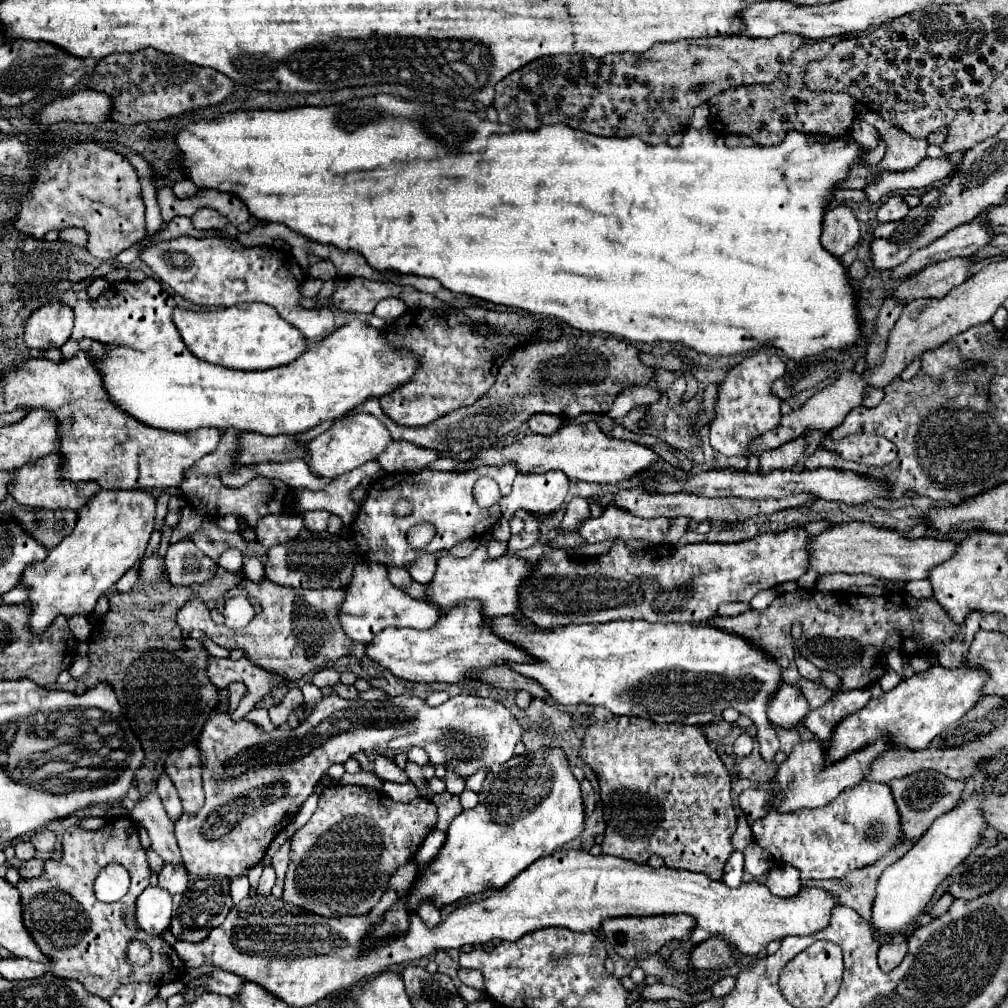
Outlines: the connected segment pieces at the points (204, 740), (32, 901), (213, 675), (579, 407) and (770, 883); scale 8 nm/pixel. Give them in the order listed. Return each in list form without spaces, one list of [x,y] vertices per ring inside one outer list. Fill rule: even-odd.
[[[330,694],[314,706],[312,716],[298,728],[264,732],[250,720],[234,722],[228,712],[210,710],[210,716],[202,728],[198,748],[206,766],[206,804],[198,814],[182,814],[176,824],[176,838],[182,852],[182,860],[188,872],[196,876],[220,876],[238,878],[248,868],[256,866],[270,842],[294,820],[302,802],[312,794],[320,776],[334,764],[346,762],[356,752],[366,750],[406,750],[420,746],[428,752],[430,764],[444,764],[446,768],[458,768],[456,774],[468,778],[478,768],[502,766],[514,756],[514,746],[520,740],[522,726],[510,714],[510,710],[492,698],[480,698],[470,694],[458,694],[442,706],[430,708],[416,696],[396,696],[384,702],[344,700]]]
[[[120,816],[120,818],[108,820],[108,824],[96,832],[84,830],[80,826],[68,828],[66,834],[62,836],[62,860],[46,860],[46,868],[44,868],[42,876],[30,878],[30,880],[22,878],[16,884],[16,888],[20,892],[24,926],[26,926],[28,934],[32,936],[32,940],[36,942],[36,946],[40,948],[40,952],[48,958],[52,974],[58,978],[80,980],[88,988],[88,992],[108,1000],[124,984],[140,984],[140,982],[168,984],[168,982],[178,980],[186,970],[184,960],[174,952],[174,948],[162,936],[150,936],[136,926],[136,920],[132,916],[134,898],[148,884],[150,884],[150,866],[148,866],[146,850],[142,848],[140,840],[138,840],[136,824],[128,816]],[[110,862],[122,864],[130,872],[132,882],[130,882],[128,894],[122,900],[118,900],[114,904],[104,904],[104,902],[96,900],[94,880],[100,874],[100,870],[106,868]],[[130,938],[140,938],[152,946],[152,962],[140,970],[128,970],[128,964],[126,964],[126,944]]]
[[[246,656],[240,660],[210,658],[208,676],[210,676],[212,684],[216,684],[218,688],[228,688],[228,684],[238,682],[238,680],[242,680],[248,686],[248,692],[246,692],[244,700],[240,702],[238,712],[232,714],[232,716],[236,716],[236,720],[244,718],[256,706],[256,702],[260,702],[272,688],[292,684],[288,678],[266,670],[264,666],[254,664]]]
[[[564,334],[558,340],[542,340],[540,338],[536,342],[526,344],[524,348],[516,348],[506,358],[506,362],[500,366],[494,386],[476,404],[462,408],[462,410],[456,410],[456,412],[450,412],[448,416],[428,424],[428,428],[396,428],[384,416],[378,400],[368,400],[368,402],[360,404],[360,408],[352,410],[352,414],[356,414],[356,412],[374,414],[378,420],[382,420],[382,424],[388,426],[394,440],[408,440],[412,444],[438,450],[438,452],[442,452],[442,456],[458,458],[466,450],[476,450],[480,446],[488,446],[498,436],[520,428],[528,420],[528,416],[532,416],[532,412],[548,412],[548,414],[556,414],[556,416],[562,416],[562,418],[574,418],[574,416],[584,414],[584,412],[606,414],[610,410],[612,400],[624,388],[628,388],[632,384],[644,386],[644,384],[648,384],[650,378],[652,378],[652,368],[644,366],[638,360],[638,350],[630,342],[624,342],[624,340],[612,338],[612,336],[592,336],[592,334],[568,336],[568,334]]]
[[[778,864],[770,870],[766,886],[776,896],[796,896],[796,892],[802,888],[800,870],[792,868],[792,864]]]

